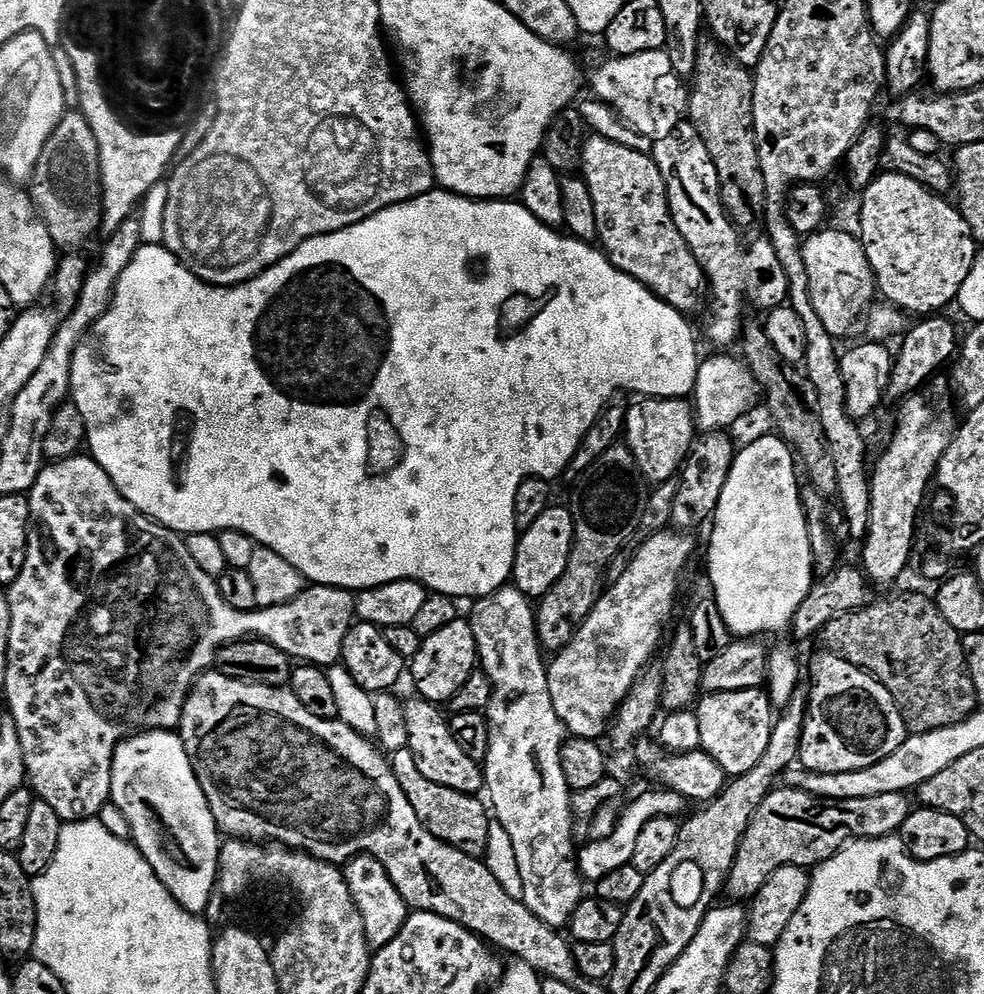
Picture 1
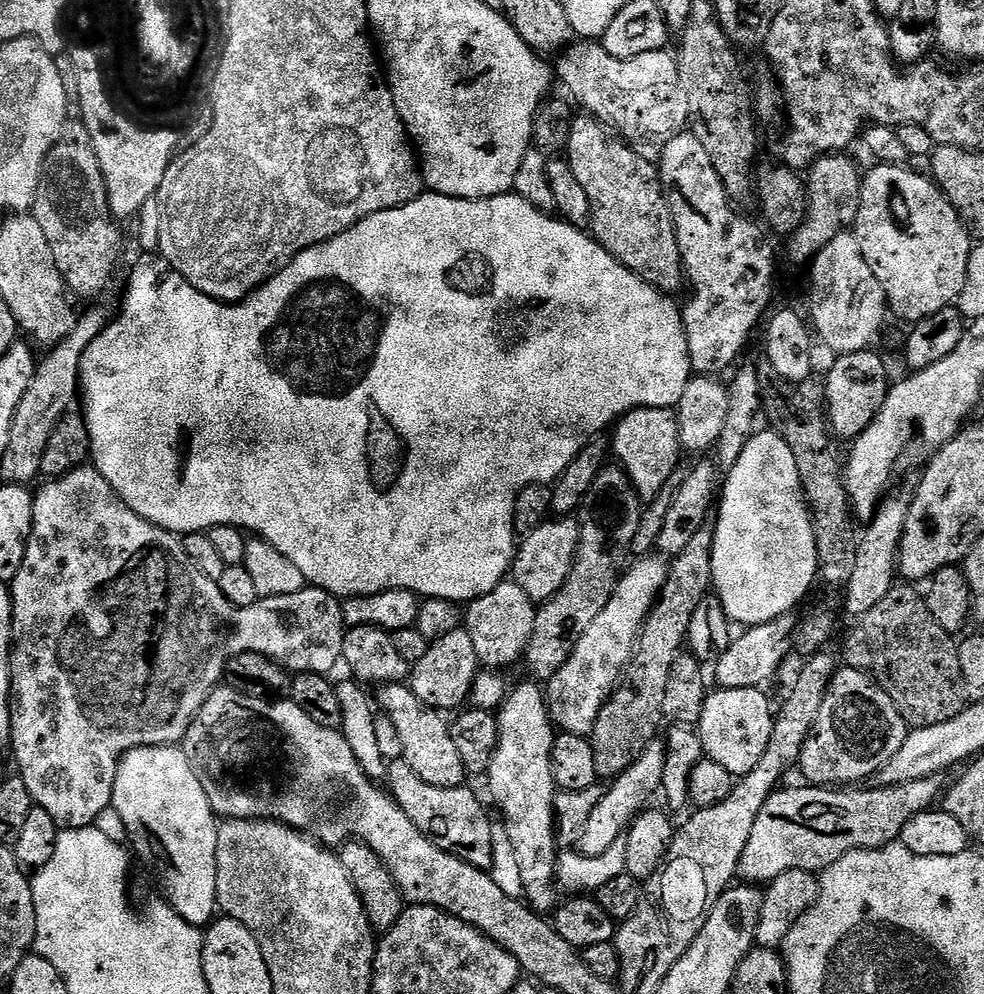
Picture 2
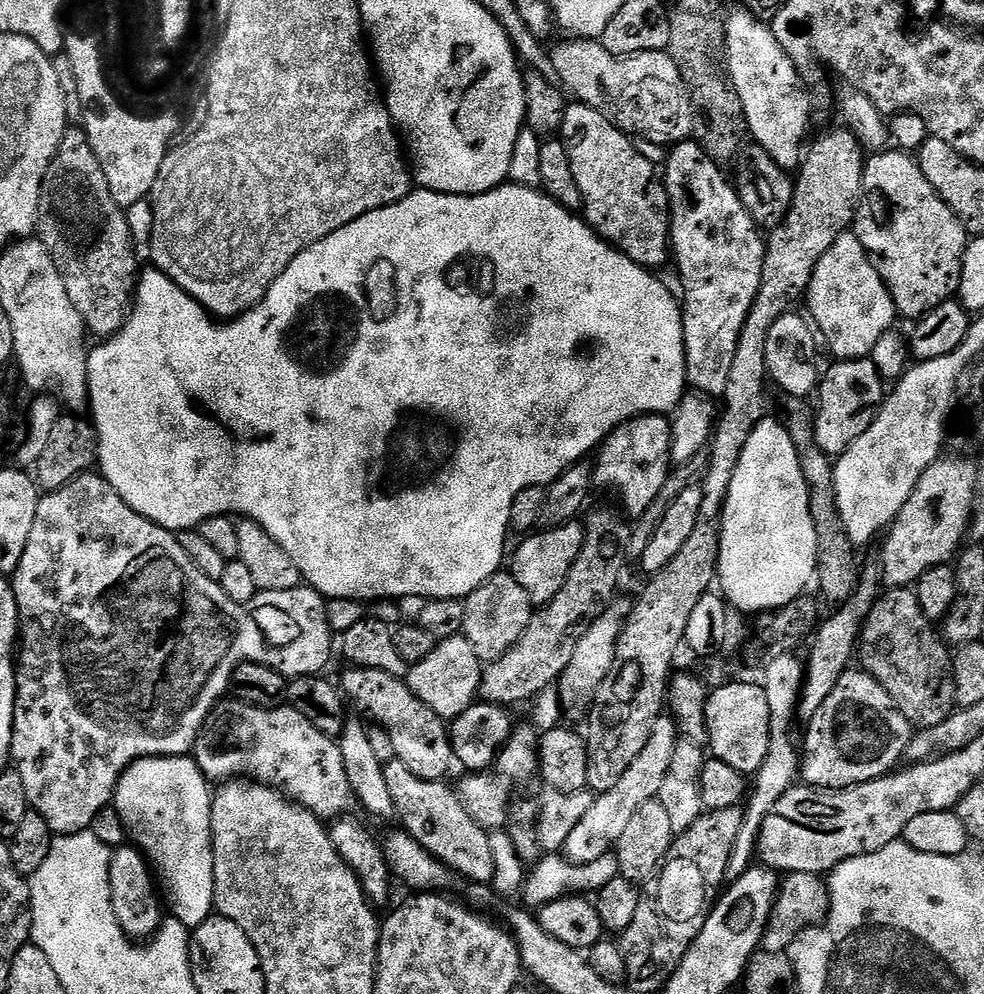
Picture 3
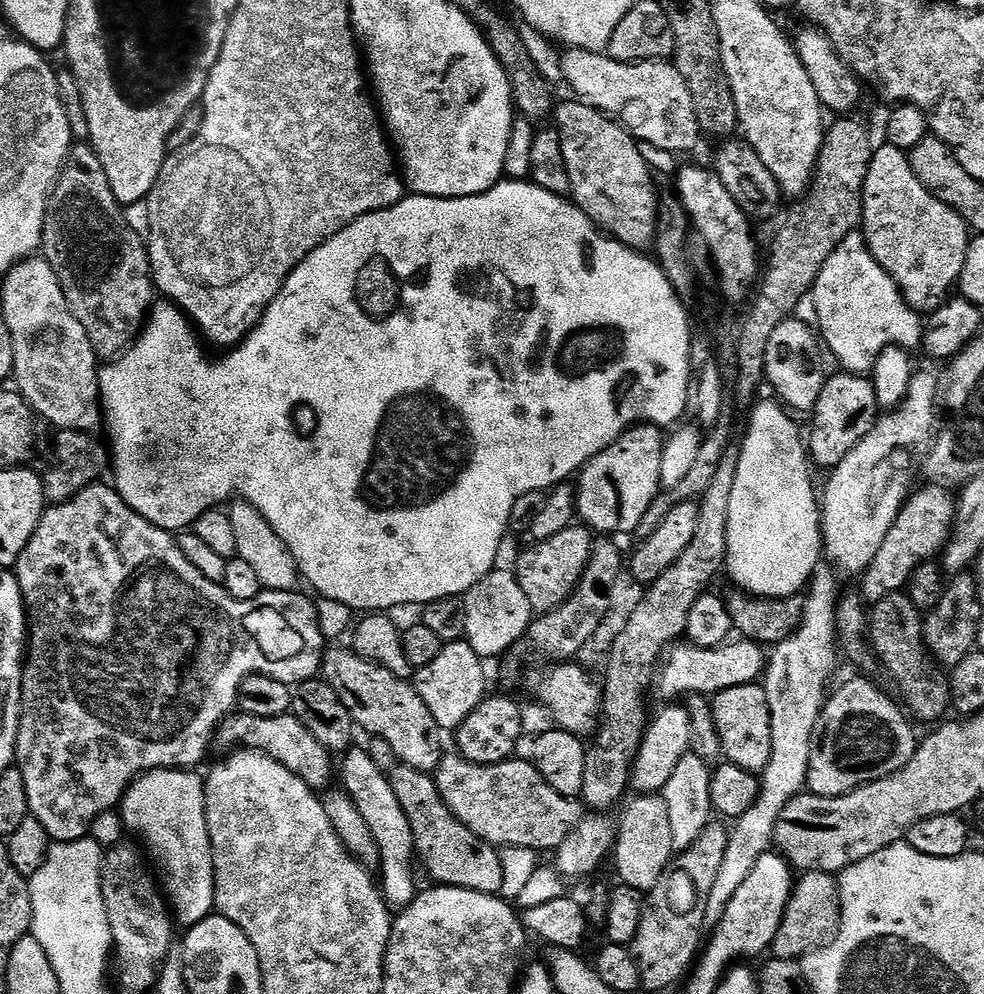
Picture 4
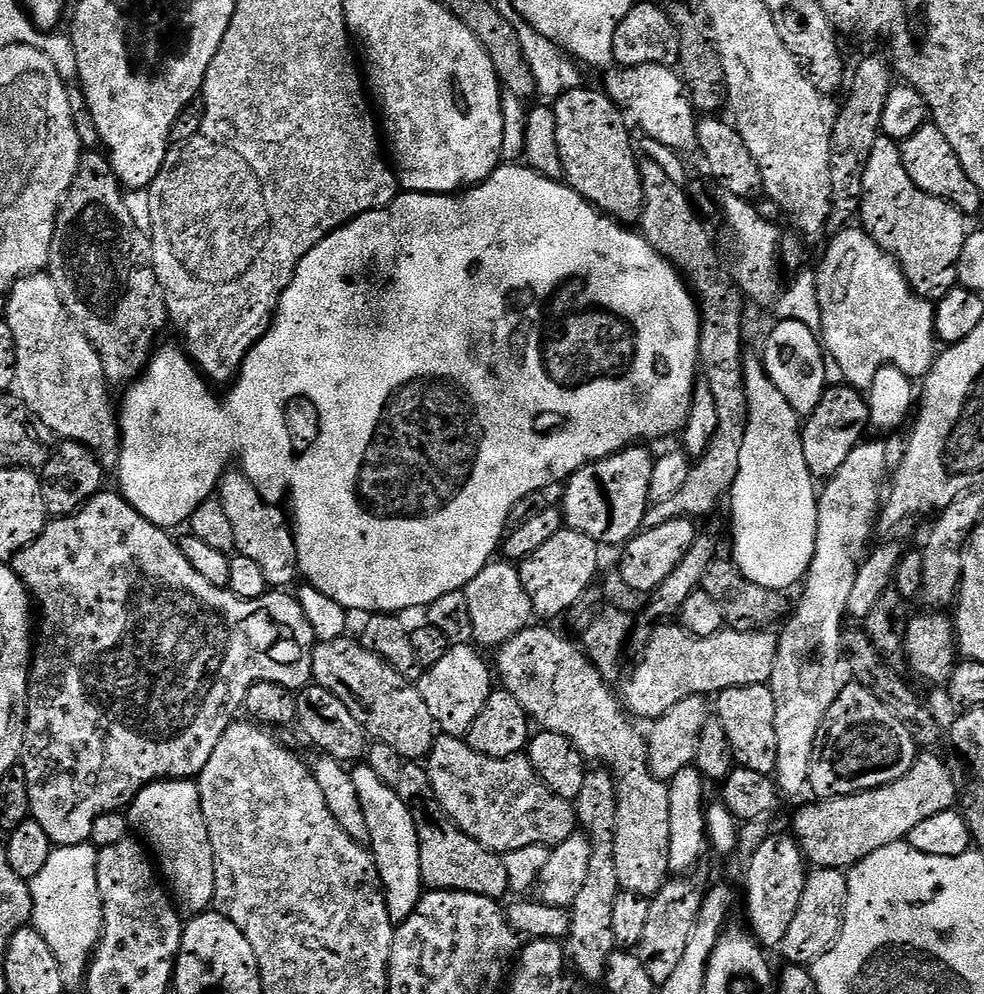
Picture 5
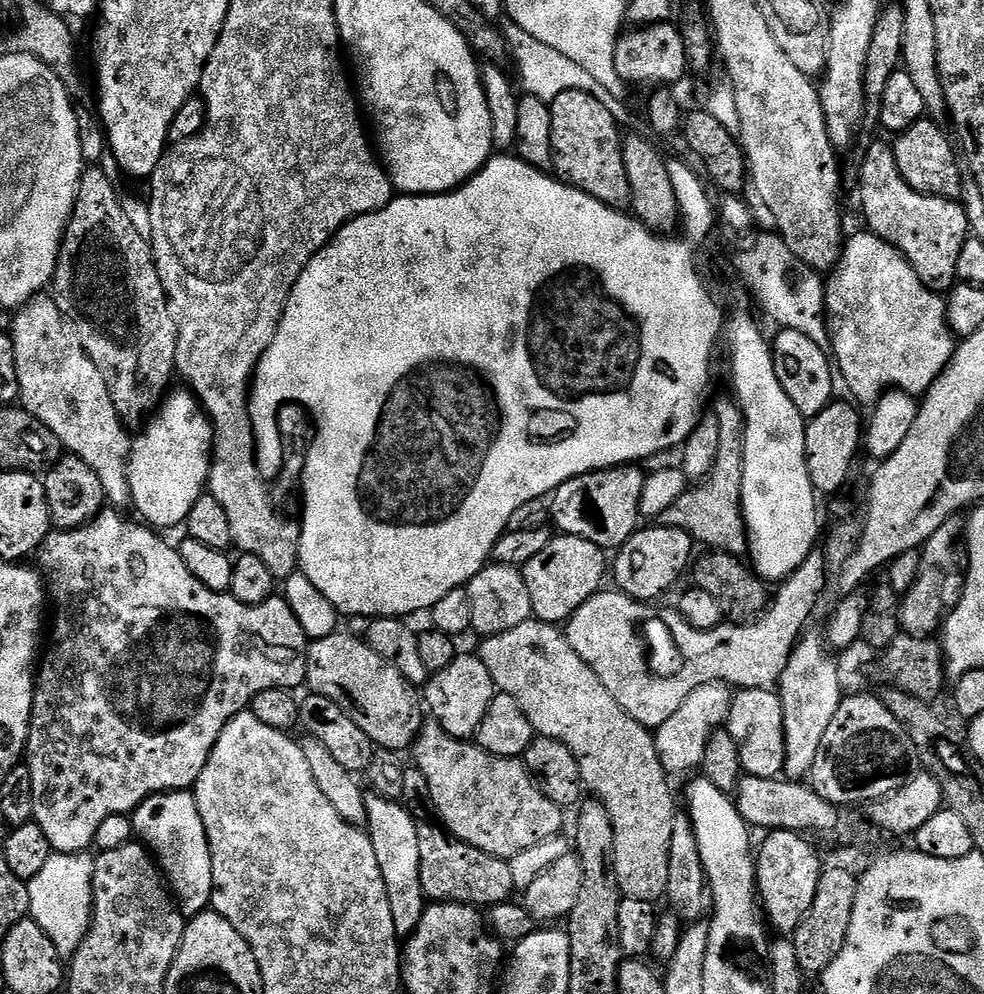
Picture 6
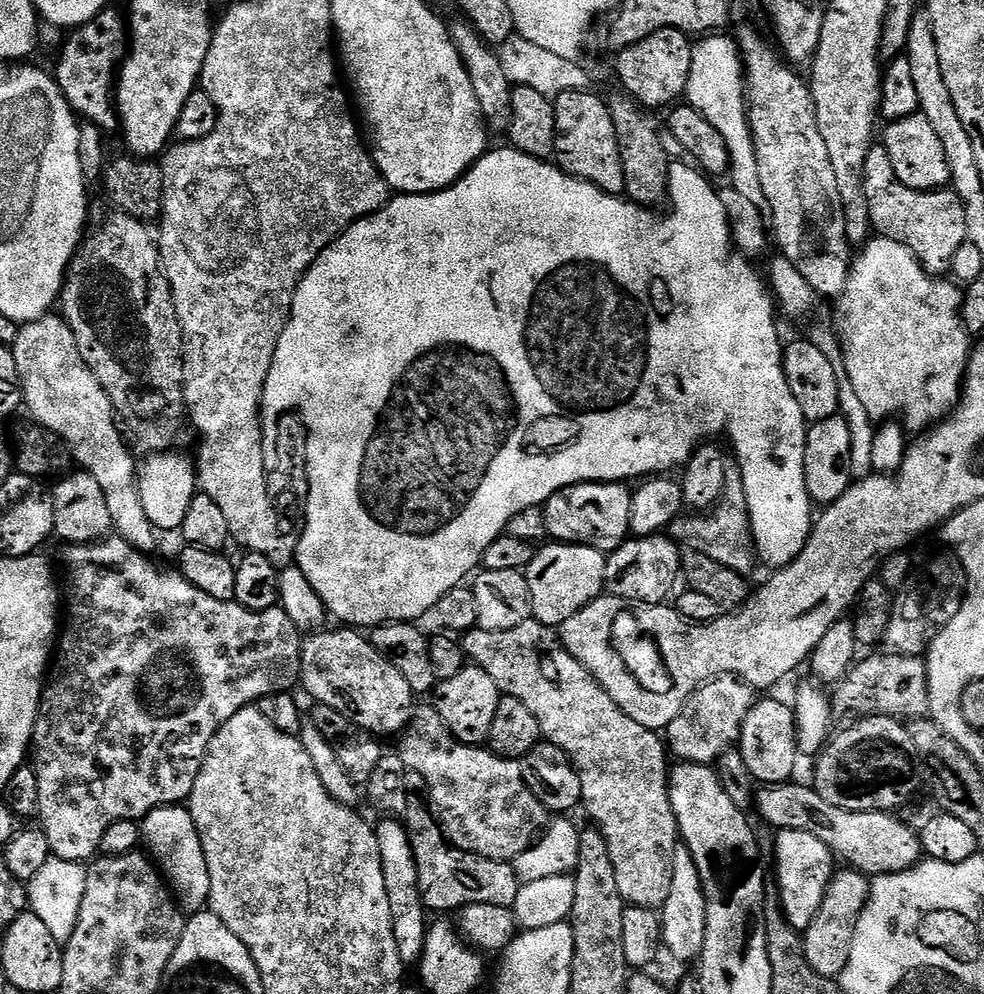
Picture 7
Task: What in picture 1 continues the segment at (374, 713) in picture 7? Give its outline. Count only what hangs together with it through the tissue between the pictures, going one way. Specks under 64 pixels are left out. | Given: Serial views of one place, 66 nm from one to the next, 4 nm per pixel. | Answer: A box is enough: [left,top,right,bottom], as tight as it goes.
[404,698,484,796]

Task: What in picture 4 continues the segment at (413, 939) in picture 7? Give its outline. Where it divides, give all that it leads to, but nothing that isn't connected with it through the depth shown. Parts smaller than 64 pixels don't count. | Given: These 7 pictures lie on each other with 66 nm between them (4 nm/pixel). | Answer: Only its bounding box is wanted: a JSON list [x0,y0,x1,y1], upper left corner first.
[338,747,418,913]

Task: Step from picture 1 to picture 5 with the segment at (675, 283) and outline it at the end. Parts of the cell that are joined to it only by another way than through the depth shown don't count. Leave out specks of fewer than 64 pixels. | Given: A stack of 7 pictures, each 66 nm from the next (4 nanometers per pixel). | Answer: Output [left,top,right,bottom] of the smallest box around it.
[551,86,644,226]

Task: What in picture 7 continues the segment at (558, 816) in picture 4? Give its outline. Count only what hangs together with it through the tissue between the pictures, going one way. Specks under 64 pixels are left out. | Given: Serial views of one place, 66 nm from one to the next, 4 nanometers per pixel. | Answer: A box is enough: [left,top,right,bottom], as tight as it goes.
[398,707,550,862]

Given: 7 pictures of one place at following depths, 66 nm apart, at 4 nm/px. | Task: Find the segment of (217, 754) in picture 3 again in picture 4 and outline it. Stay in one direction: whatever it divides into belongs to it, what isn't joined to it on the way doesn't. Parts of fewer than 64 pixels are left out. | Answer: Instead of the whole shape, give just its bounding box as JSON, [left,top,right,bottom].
[214,714,334,790]

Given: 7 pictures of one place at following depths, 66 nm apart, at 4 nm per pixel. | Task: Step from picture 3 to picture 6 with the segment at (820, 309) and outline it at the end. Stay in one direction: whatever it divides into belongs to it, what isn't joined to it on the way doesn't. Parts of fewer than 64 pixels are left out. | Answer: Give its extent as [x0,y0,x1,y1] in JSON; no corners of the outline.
[824,230,957,406]

